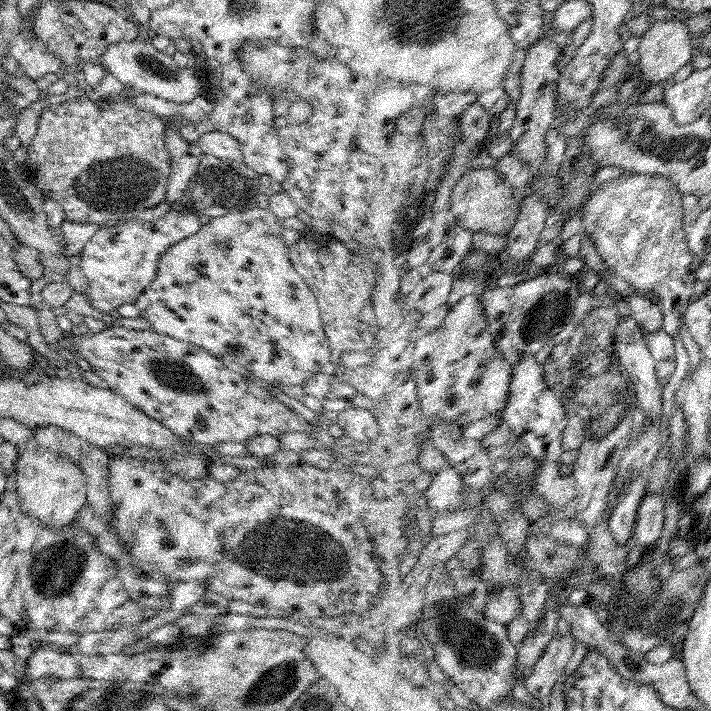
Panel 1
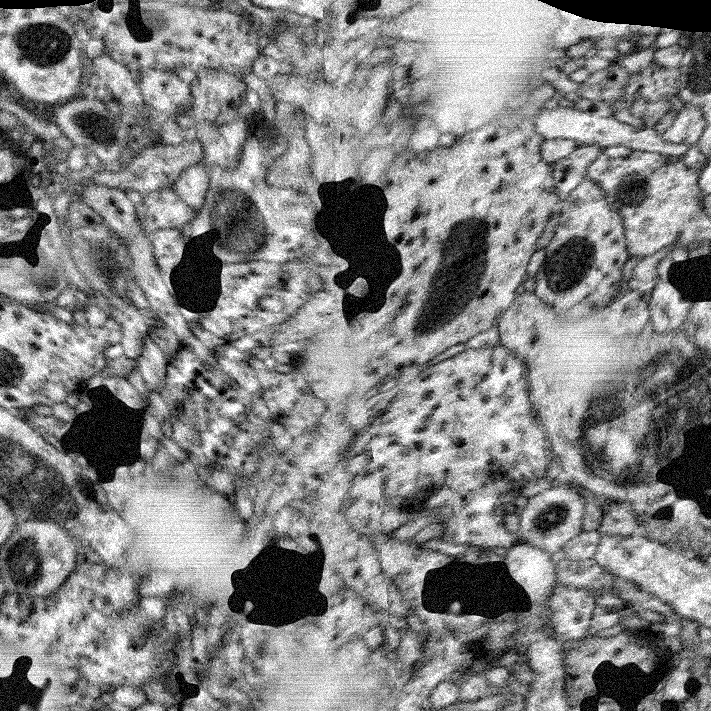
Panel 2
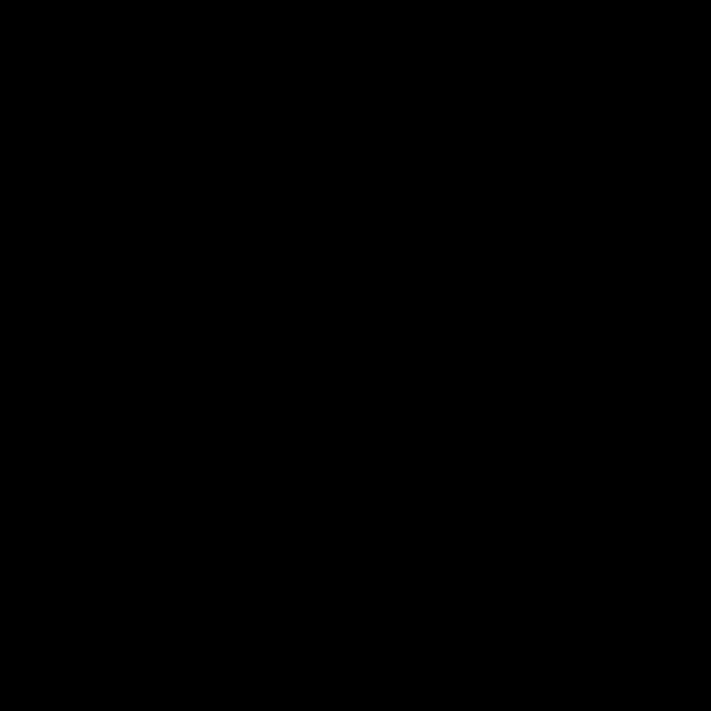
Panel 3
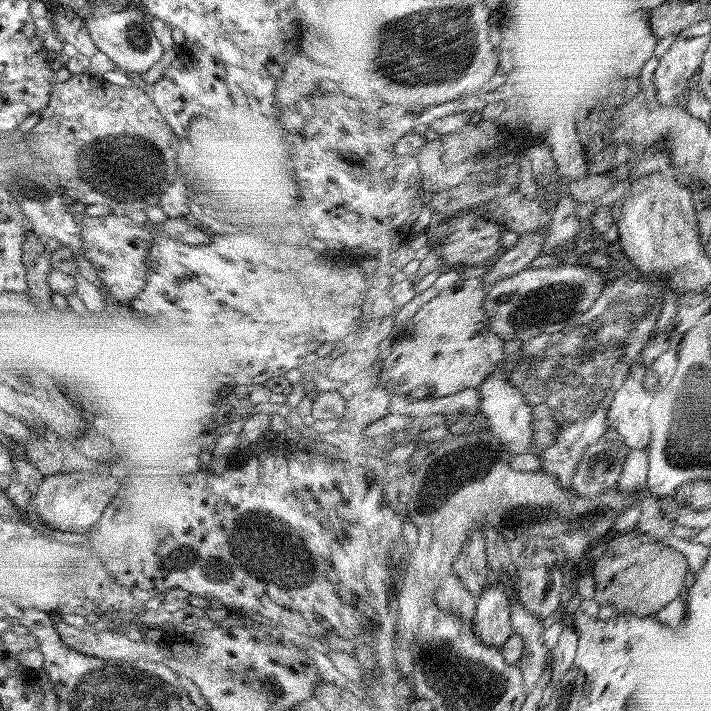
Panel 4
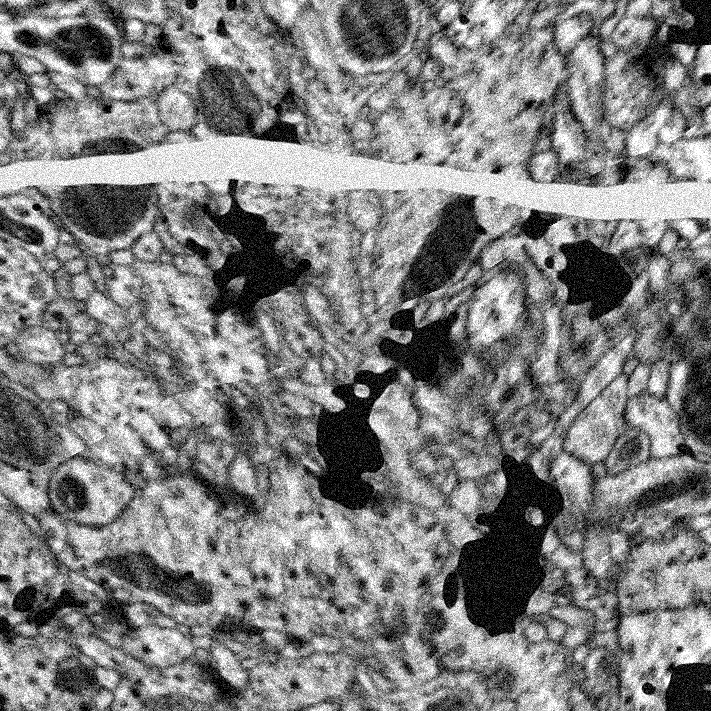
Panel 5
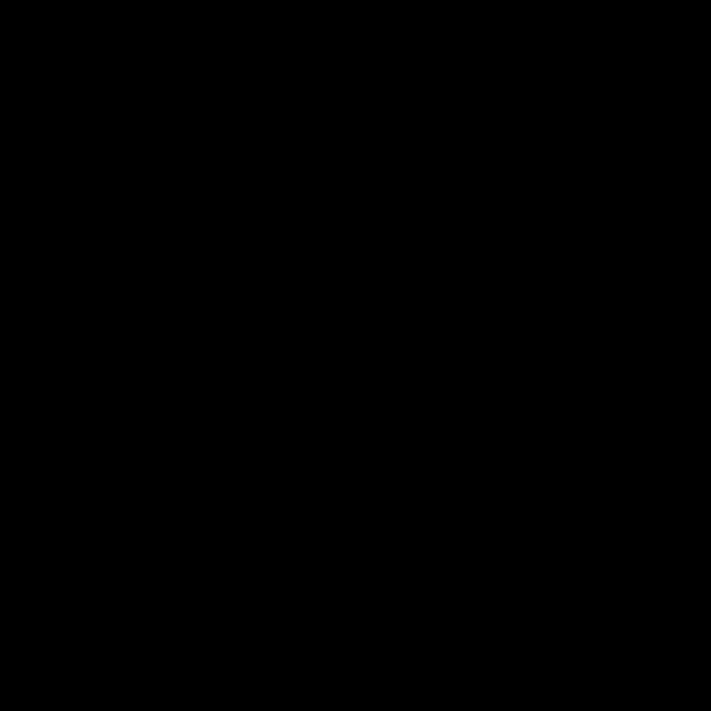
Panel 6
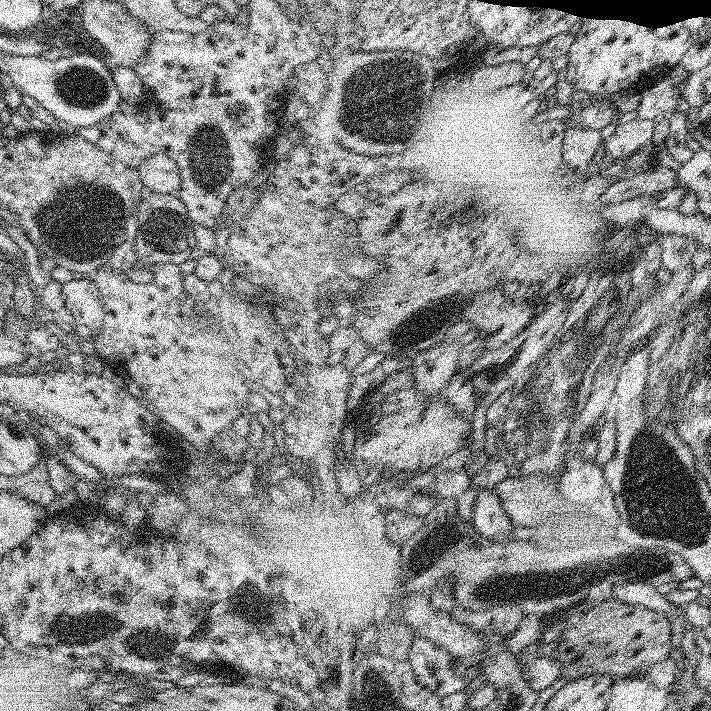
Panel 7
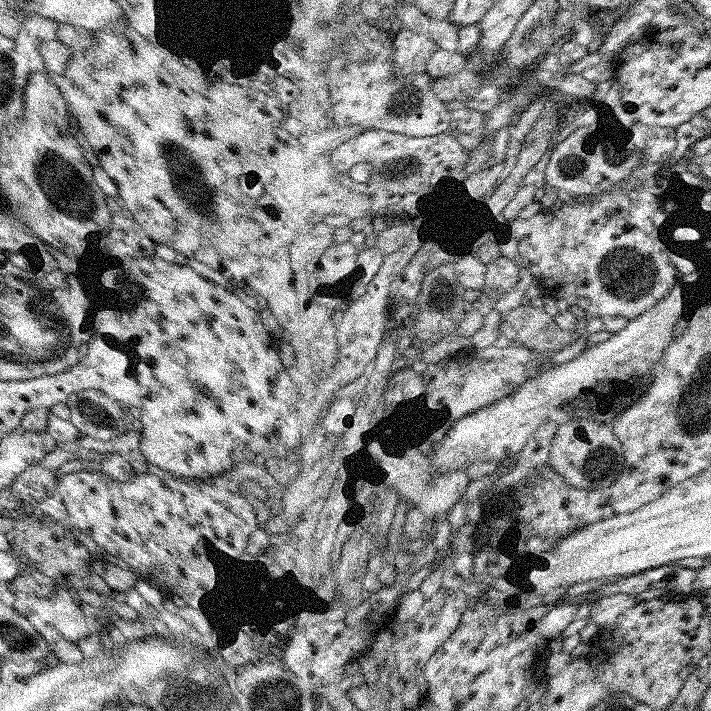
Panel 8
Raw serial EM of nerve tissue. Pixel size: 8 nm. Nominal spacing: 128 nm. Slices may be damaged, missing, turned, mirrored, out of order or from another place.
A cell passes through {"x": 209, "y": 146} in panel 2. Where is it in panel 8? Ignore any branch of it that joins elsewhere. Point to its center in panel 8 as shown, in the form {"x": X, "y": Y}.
{"x": 411, "y": 53}

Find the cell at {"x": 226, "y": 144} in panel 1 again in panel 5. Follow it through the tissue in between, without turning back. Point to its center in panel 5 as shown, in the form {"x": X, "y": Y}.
{"x": 177, "y": 112}

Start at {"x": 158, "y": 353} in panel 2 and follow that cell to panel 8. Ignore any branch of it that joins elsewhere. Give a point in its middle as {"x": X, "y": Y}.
{"x": 470, "y": 270}

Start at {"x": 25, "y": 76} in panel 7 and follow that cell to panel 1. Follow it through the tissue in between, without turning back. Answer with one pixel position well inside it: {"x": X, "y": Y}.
{"x": 138, "y": 65}

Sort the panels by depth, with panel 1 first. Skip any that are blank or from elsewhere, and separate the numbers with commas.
1, 4, 7, 5, 2, 8

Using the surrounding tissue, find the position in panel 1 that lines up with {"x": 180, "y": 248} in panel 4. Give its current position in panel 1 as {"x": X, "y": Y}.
{"x": 181, "y": 242}

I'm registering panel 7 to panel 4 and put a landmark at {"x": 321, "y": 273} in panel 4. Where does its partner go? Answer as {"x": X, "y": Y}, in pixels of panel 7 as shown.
{"x": 236, "y": 304}

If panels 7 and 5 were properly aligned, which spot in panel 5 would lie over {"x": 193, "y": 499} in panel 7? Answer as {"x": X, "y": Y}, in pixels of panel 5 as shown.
{"x": 267, "y": 453}

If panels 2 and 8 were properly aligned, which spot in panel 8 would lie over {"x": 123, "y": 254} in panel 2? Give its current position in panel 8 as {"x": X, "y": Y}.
{"x": 506, "y": 143}

